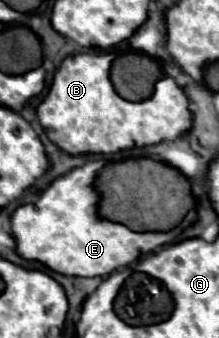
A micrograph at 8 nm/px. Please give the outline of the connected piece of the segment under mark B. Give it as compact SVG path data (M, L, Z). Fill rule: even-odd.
M83 51L67 56L55 72L47 98L37 108L37 118L45 134L69 154L113 154L135 146L151 146L165 140L177 140L191 130L189 98L173 78L155 84L151 98L143 102L123 100L109 78L114 51Z

